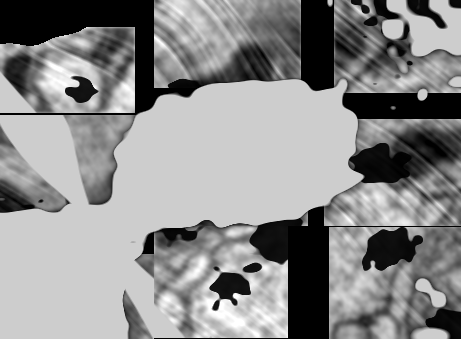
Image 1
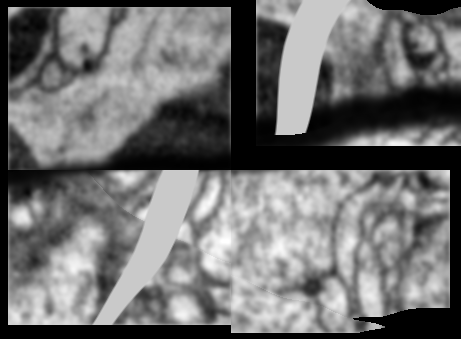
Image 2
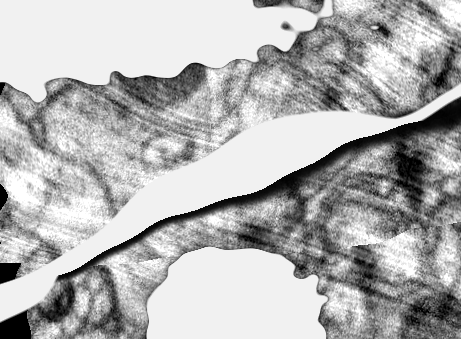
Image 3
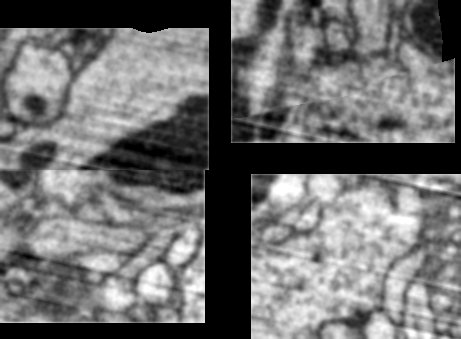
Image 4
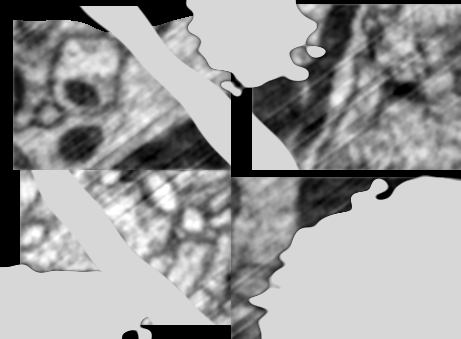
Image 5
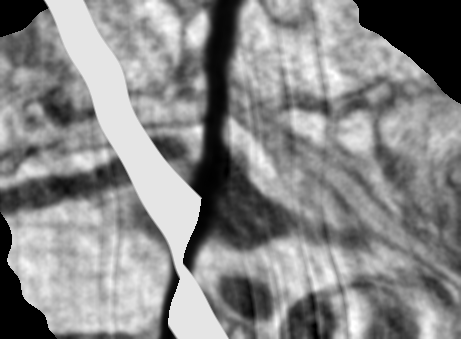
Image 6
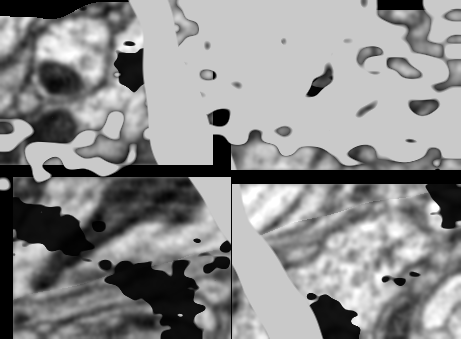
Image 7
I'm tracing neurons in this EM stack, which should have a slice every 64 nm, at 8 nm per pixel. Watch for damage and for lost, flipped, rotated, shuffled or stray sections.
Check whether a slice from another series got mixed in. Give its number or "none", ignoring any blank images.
3

